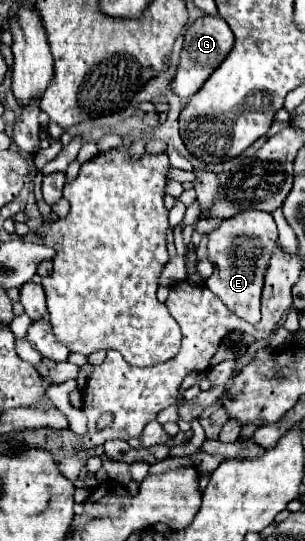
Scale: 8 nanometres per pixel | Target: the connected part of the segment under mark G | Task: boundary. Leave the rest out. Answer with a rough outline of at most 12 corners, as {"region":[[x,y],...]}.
{"region":[[220,16],[184,36],[172,90],[190,100],[234,48]]}

